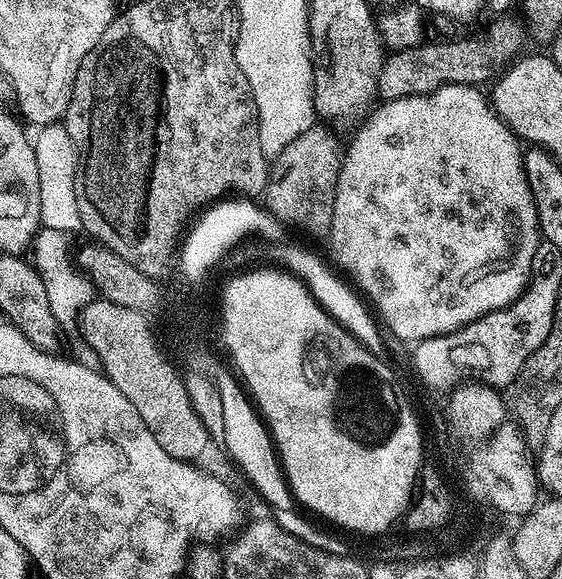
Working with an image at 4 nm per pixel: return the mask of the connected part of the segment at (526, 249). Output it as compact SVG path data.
M441 85L431 93L386 99L386 102L359 127L358 134L348 141L344 149L336 183L336 199L332 207L332 227L328 244L338 260L337 268L365 294L376 313L378 308L377 316L381 324L385 328L387 325L402 341L417 343L429 337L439 337L463 329L468 323L511 305L522 294L530 279L532 255L536 255L540 234L536 203L532 199L532 191L528 187L522 162L524 145L507 127L502 116L494 110L491 98L487 94L485 97L482 92L476 85Z

